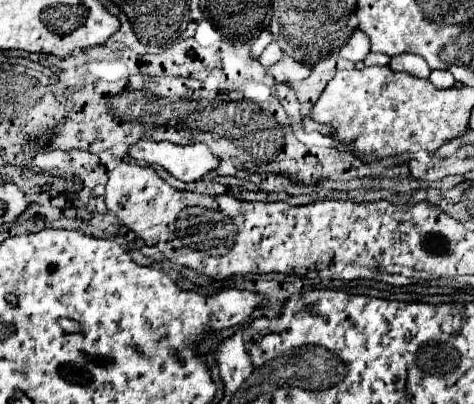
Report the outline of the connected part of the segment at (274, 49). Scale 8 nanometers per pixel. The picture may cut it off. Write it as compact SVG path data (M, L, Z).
M270 42L270 44L266 46L266 50L262 52L262 56L260 56L260 64L262 64L262 66L272 66L272 64L276 64L282 56L284 56L284 54L282 54L280 46L278 46L276 42Z

